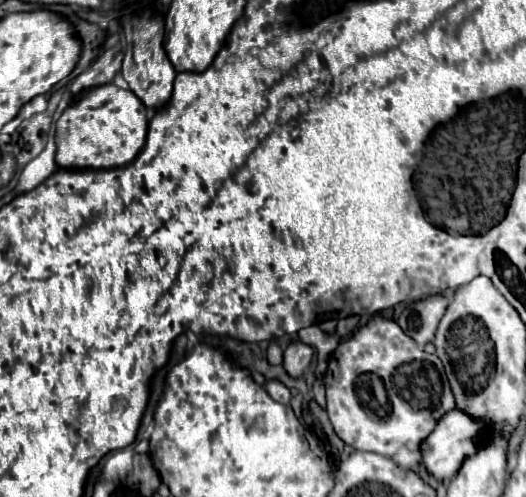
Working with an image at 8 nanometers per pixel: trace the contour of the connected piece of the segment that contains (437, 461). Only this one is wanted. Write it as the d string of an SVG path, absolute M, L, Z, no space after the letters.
M450 411L446 413L434 427L434 431L426 437L426 441L422 443L422 461L428 469L428 473L436 479L452 479L456 475L456 471L460 469L464 457L474 455L476 453L476 443L482 439L484 435L484 425L478 423L476 419L468 417L462 411Z

